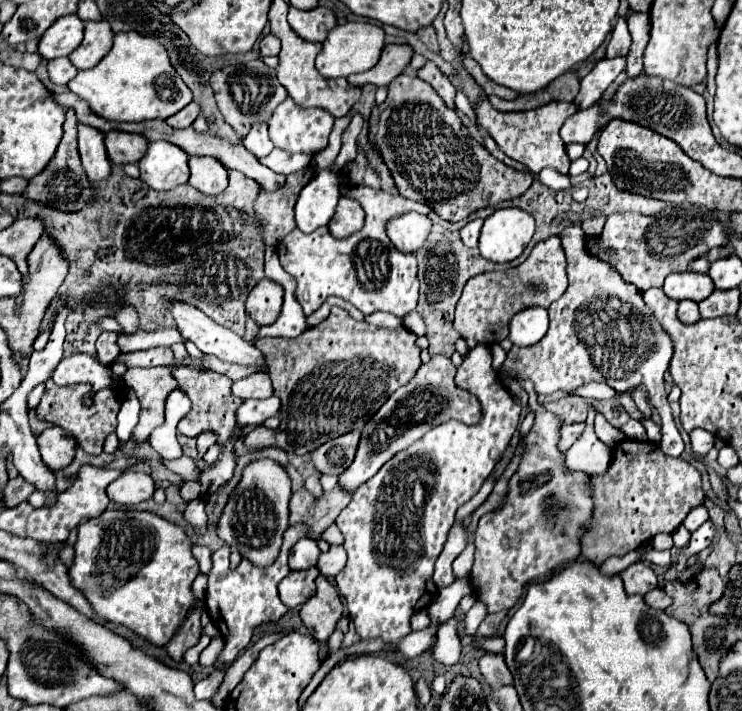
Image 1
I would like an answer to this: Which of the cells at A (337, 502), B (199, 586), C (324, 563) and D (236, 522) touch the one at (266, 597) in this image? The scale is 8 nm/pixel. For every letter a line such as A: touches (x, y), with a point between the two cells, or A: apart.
A: touches (303, 522)
B: touches (206, 587)
C: apart
D: touches (276, 557)

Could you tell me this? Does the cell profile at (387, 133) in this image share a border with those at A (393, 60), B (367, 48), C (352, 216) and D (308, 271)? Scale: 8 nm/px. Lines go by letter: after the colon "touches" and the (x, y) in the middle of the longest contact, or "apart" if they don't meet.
A: touches (395, 77)
B: apart
C: apart
D: touches (415, 200)

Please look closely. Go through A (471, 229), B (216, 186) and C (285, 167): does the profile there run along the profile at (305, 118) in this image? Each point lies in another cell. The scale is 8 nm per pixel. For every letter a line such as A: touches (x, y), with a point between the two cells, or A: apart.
A: apart
B: apart
C: touches (292, 153)

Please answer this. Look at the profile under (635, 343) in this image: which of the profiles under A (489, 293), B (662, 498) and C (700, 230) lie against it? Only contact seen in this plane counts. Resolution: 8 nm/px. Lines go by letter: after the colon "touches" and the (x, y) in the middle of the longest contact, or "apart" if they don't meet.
A: touches (566, 271)
B: touches (666, 454)
C: touches (617, 271)

